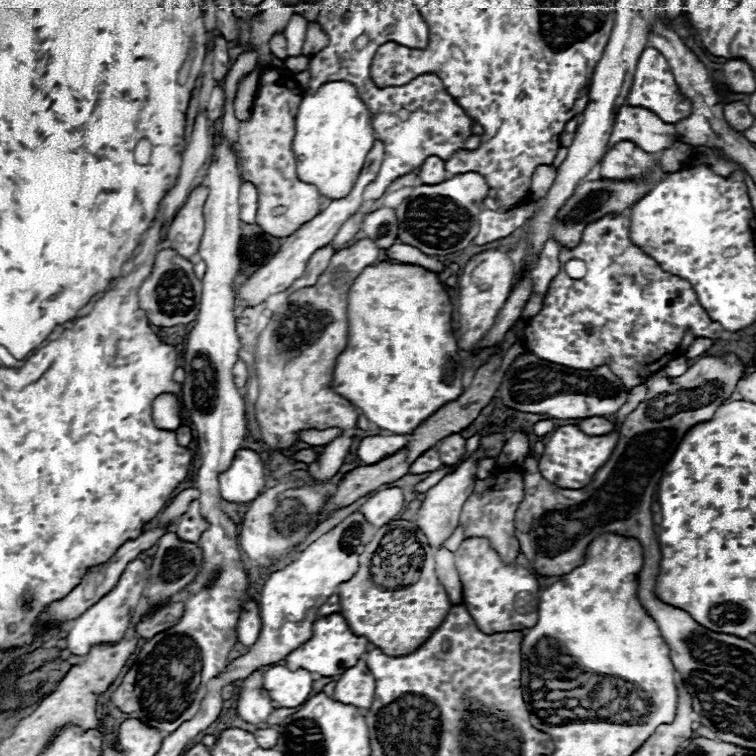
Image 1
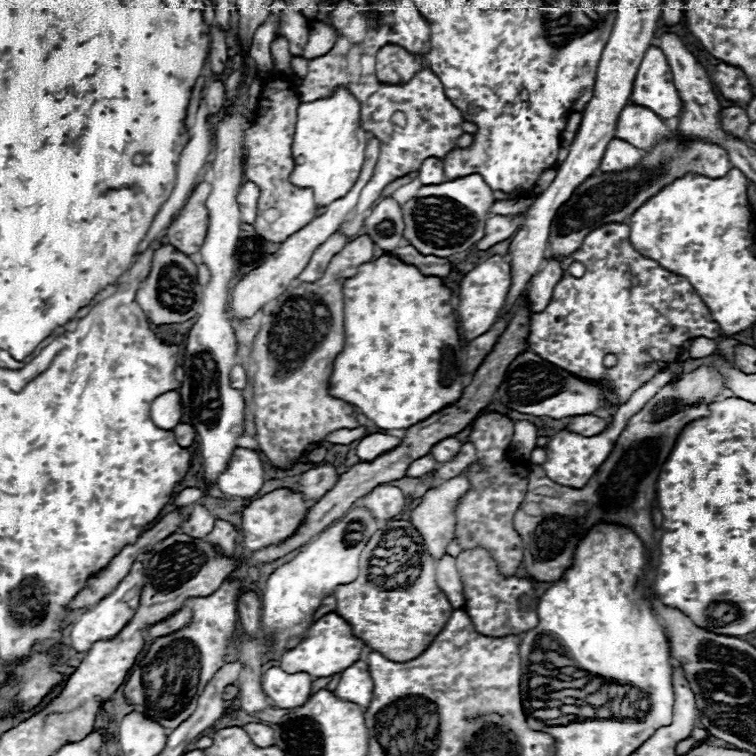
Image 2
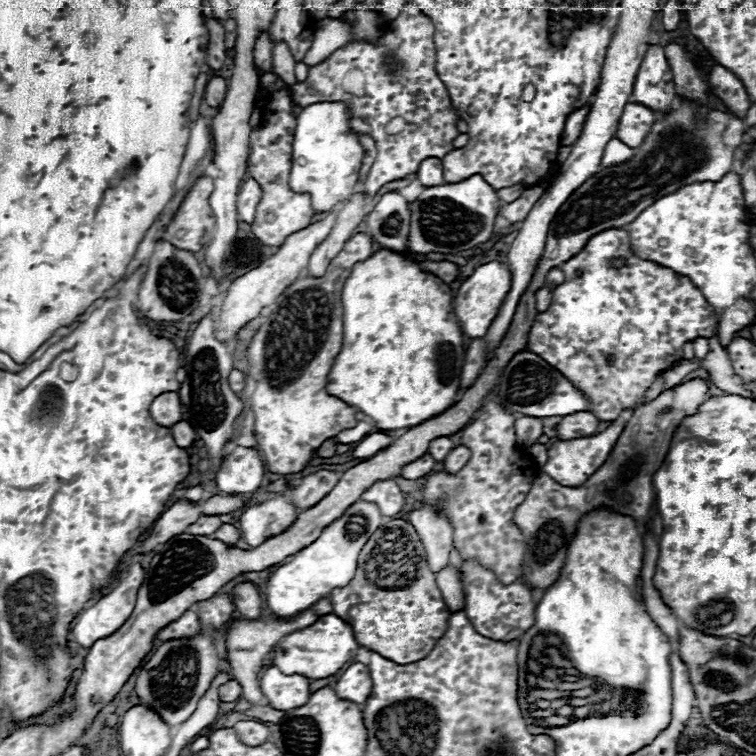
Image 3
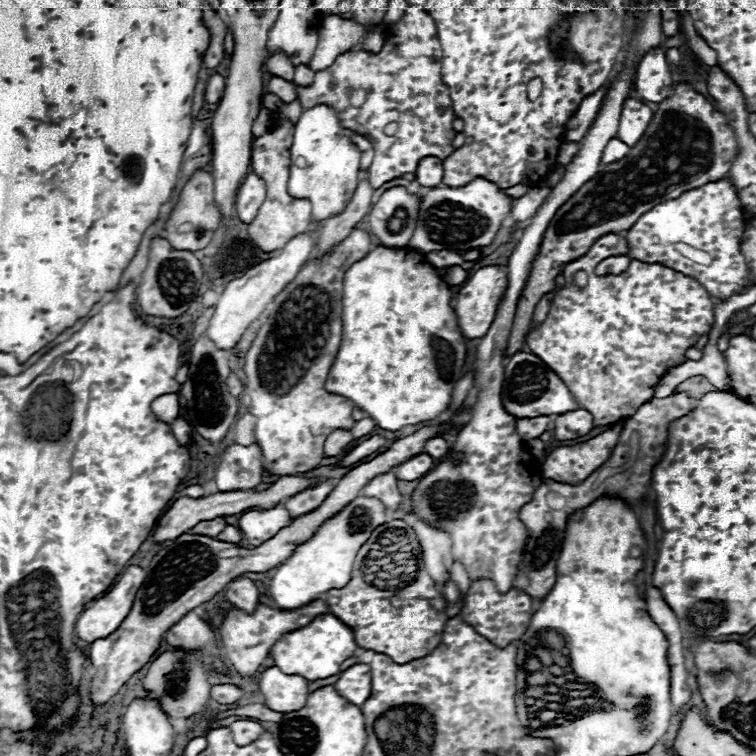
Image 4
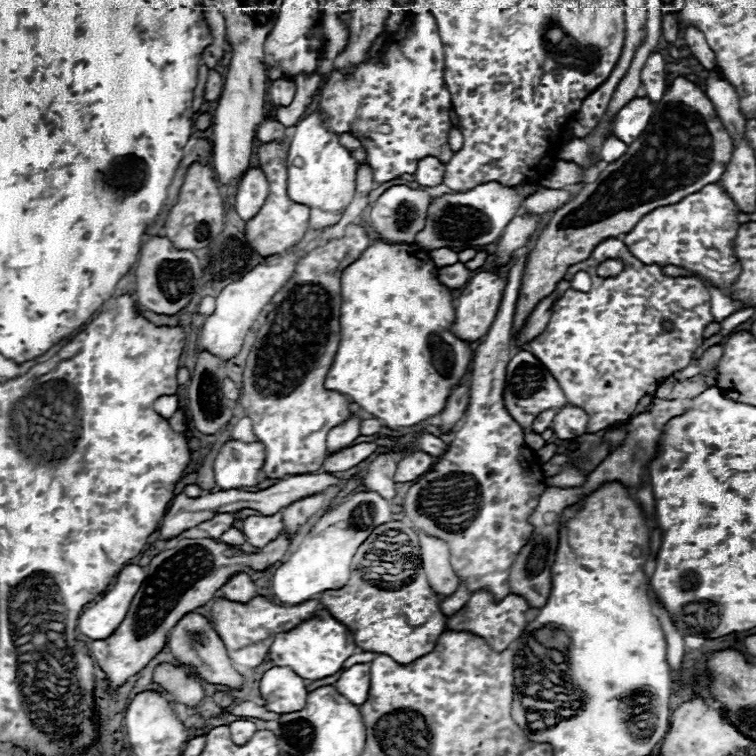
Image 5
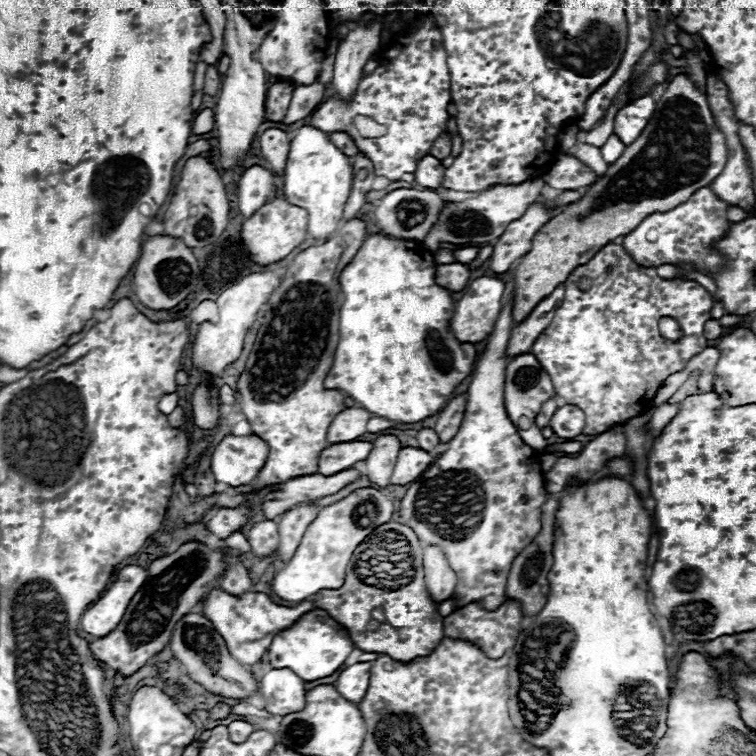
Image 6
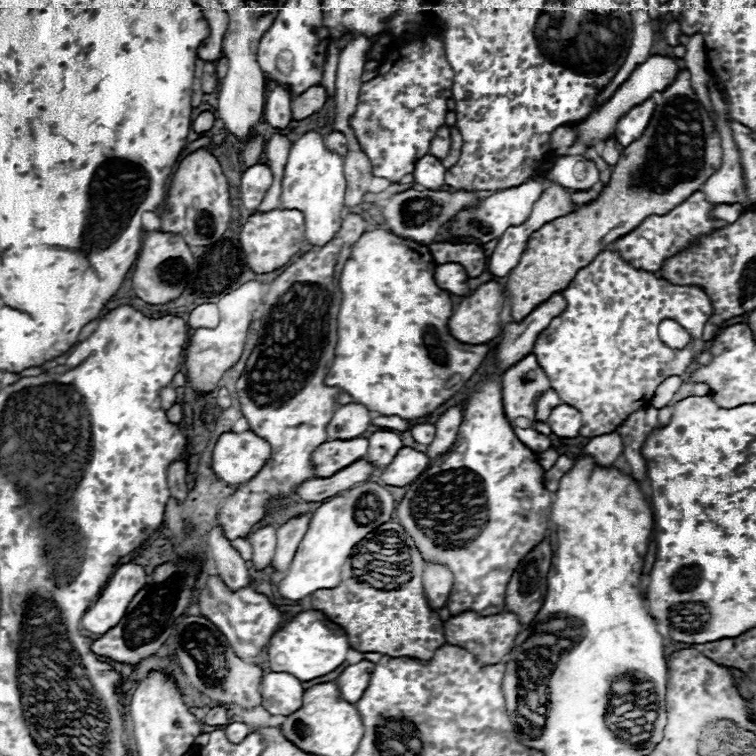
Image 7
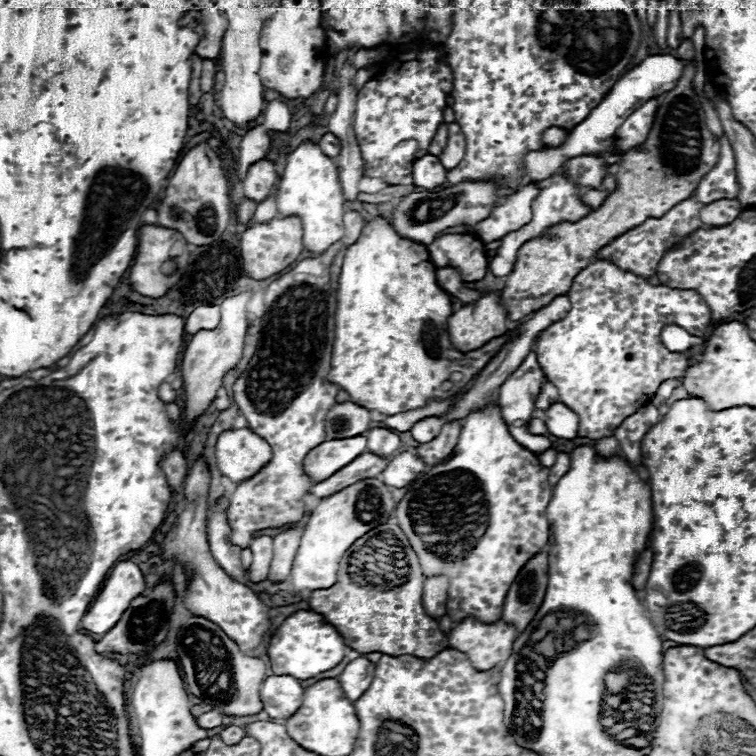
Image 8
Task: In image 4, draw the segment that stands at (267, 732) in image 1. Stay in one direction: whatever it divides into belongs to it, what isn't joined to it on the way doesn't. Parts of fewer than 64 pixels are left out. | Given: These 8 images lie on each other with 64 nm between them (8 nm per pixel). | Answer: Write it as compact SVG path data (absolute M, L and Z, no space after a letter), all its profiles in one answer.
M238 720L238 722L230 724L230 730L232 730L232 736L234 736L234 742L240 744L240 746L246 746L246 744L256 742L266 732L254 720Z

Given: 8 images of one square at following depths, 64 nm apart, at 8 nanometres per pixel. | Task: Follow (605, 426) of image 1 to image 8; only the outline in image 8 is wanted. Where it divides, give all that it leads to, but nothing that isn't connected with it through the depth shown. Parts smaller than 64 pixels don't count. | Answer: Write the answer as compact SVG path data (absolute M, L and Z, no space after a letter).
M554 404L554 408L550 408L550 412L542 414L542 420L548 426L548 432L558 436L558 438L566 438L572 440L578 436L578 416L574 410L570 410L564 404Z

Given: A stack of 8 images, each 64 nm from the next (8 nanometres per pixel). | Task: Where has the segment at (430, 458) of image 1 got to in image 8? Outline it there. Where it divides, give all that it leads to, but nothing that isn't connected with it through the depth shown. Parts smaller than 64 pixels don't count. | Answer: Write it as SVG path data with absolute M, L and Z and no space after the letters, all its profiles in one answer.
M400 452L396 454L388 466L380 472L380 480L386 486L394 486L394 488L404 488L408 486L422 470L426 468L426 464L422 462L422 458L418 458L412 452Z

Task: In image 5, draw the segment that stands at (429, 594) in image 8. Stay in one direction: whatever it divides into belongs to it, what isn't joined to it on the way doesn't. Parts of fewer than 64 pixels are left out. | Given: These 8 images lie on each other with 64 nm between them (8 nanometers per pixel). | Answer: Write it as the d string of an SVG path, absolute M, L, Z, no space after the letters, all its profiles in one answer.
M418 532L418 540L422 548L422 568L426 572L426 578L430 580L430 586L440 596L454 594L458 586L458 576L450 564L448 544L424 532Z

